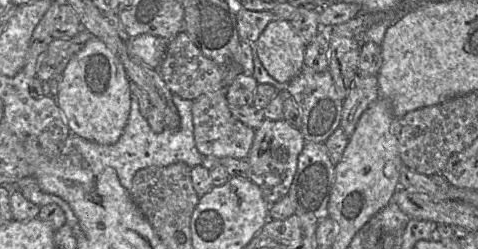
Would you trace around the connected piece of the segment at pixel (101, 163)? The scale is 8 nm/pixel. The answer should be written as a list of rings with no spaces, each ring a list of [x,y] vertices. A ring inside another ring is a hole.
[[[172,94],[172,101],[180,117],[177,130],[165,128],[161,133],[152,131],[147,121],[139,112],[136,97],[131,96],[130,113],[122,135],[112,145],[102,145],[85,140],[75,134],[66,139],[66,147],[72,147],[85,160],[94,174],[101,173],[106,167],[115,169],[121,185],[130,190],[132,179],[136,172],[148,167],[164,167],[178,162],[185,163],[190,168],[201,165],[203,156],[195,147],[192,123],[192,101]]]

